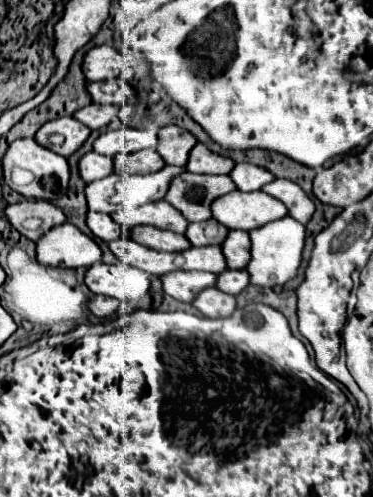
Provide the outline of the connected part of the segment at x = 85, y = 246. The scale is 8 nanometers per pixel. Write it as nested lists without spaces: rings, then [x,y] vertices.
[[[59,225],[37,243],[37,259],[59,267],[91,267],[101,263],[99,245],[75,225]]]

